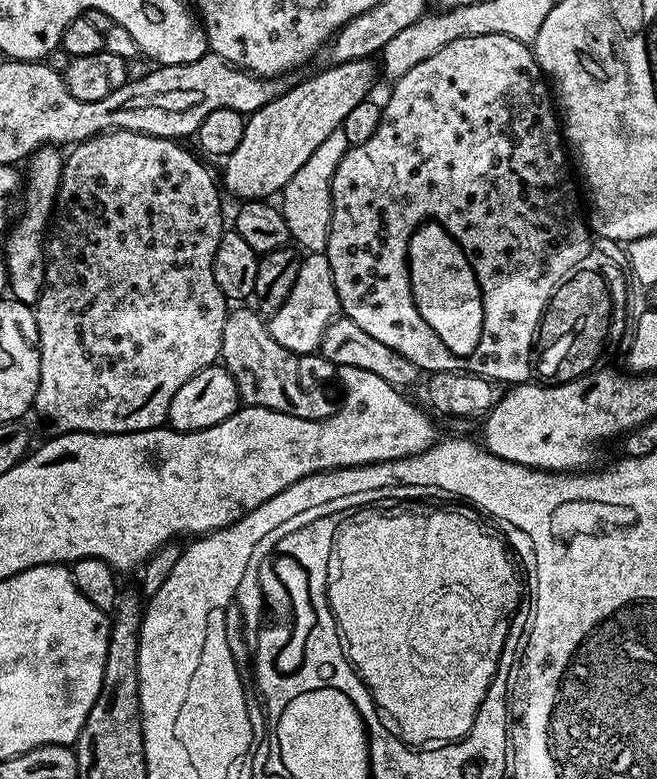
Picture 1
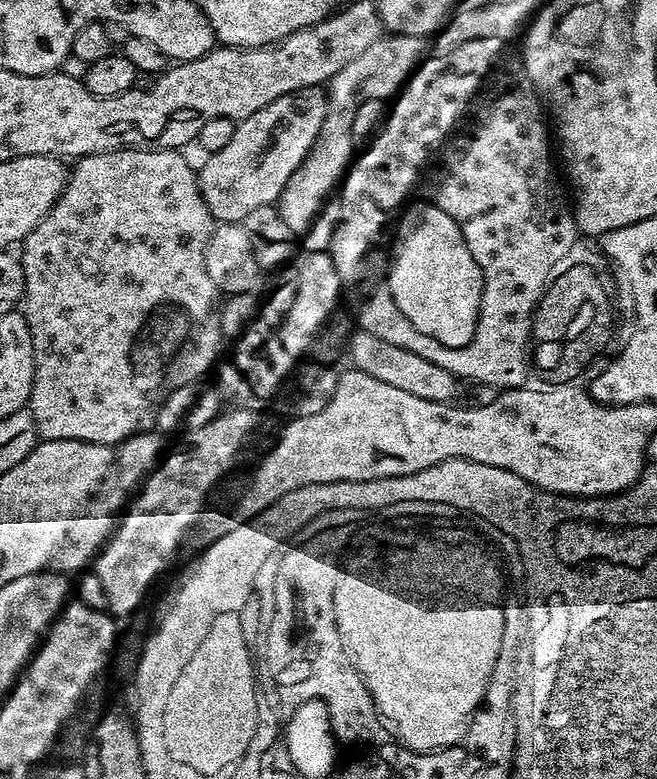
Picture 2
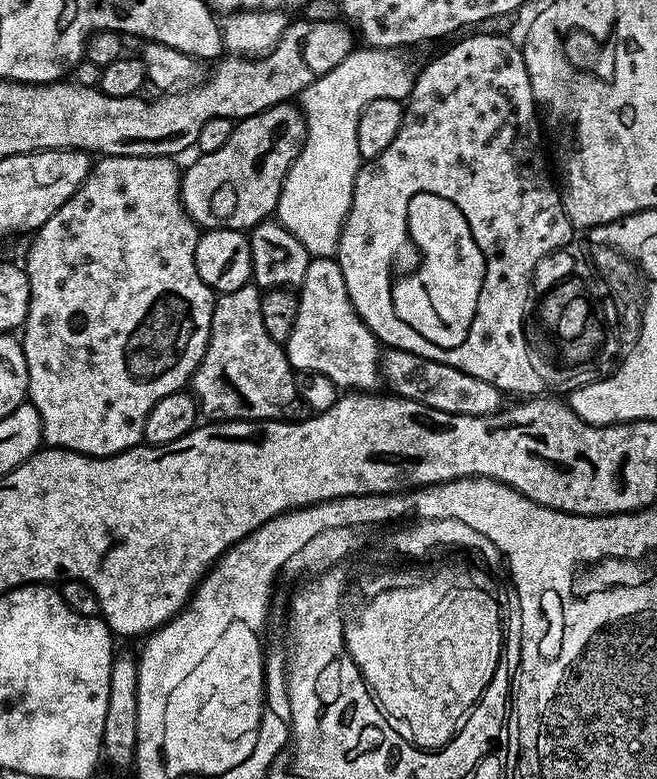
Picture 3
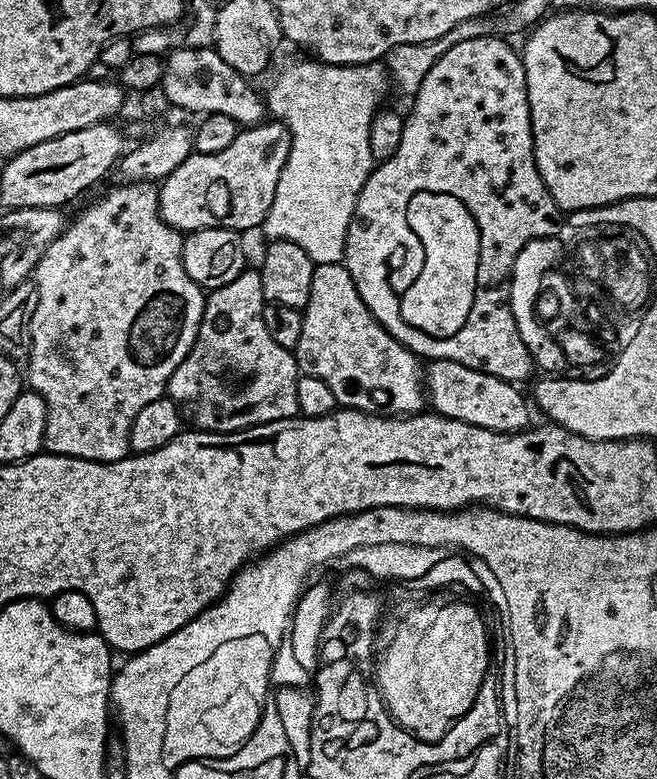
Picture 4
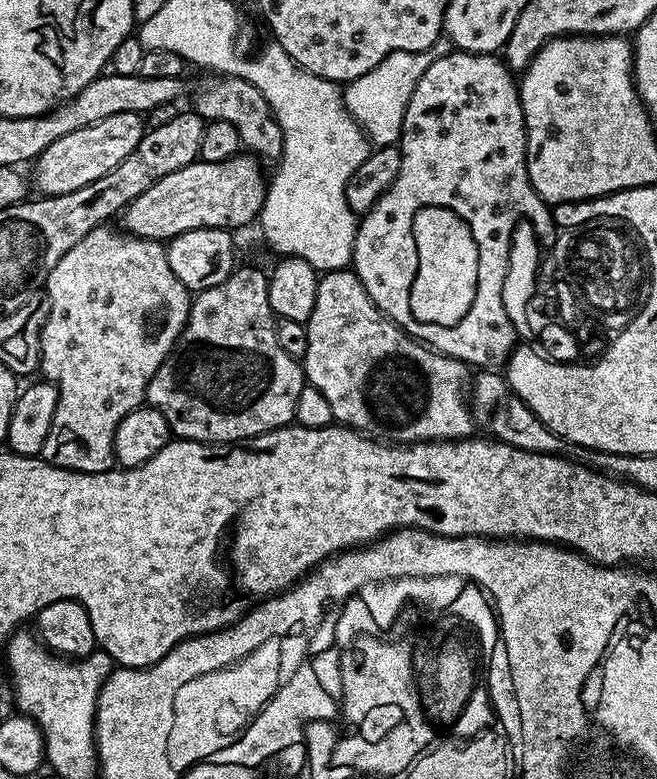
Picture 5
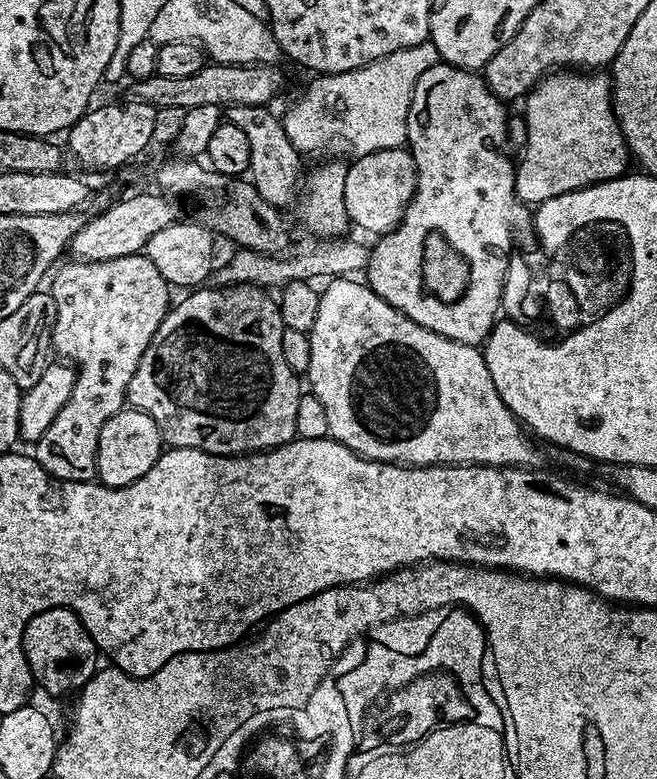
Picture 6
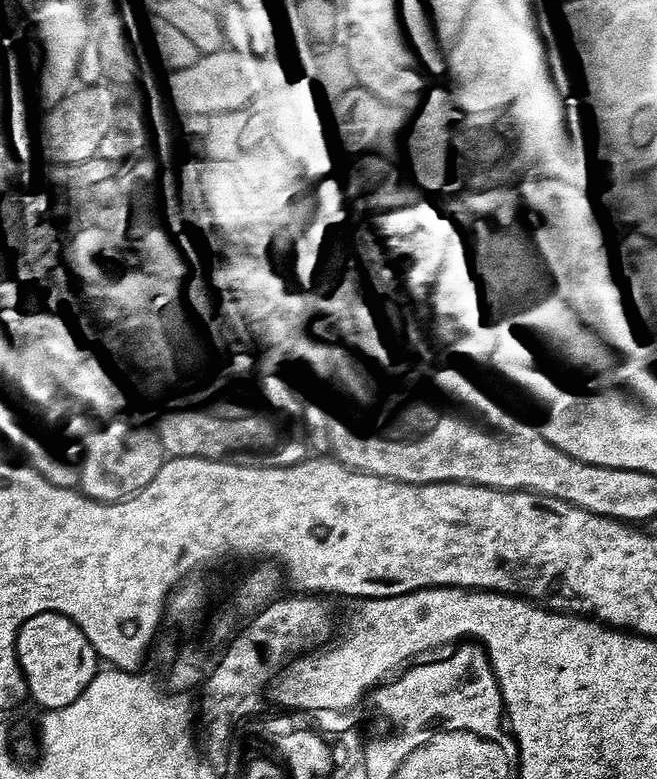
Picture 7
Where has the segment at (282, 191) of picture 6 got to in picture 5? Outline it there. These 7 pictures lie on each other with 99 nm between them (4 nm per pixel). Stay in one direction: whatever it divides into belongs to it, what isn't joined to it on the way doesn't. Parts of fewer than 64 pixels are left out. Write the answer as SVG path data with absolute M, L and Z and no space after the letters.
M217 75L211 77L201 86L193 109L199 113L205 121L218 120L230 122L232 126L239 132L241 145L254 153L257 157L265 161L277 161L284 149L284 135L281 128L277 124L277 120L273 118L269 103L262 96L262 92L258 90L252 83L246 82L237 76Z

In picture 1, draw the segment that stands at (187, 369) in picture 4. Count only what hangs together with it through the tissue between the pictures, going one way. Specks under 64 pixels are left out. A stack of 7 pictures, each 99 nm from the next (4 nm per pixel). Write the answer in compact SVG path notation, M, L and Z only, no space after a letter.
M248 306L237 308L240 308L237 312L236 309L229 311L228 321L222 330L220 360L234 378L241 401L254 408L269 408L294 418L321 419L320 408L328 404L323 391L309 390L300 381L297 357L274 342L265 317Z

